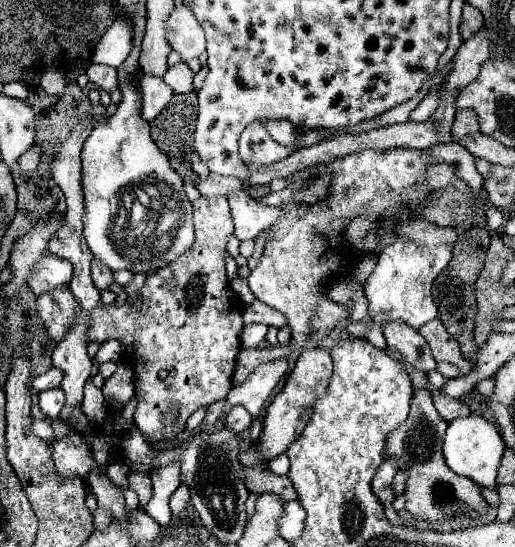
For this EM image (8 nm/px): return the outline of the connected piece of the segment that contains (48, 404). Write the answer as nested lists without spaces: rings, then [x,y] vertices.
[[[55,387],[51,391],[41,391],[39,393],[39,407],[47,413],[49,419],[57,419],[59,411],[63,409],[65,403],[65,395],[61,391],[61,387]]]

